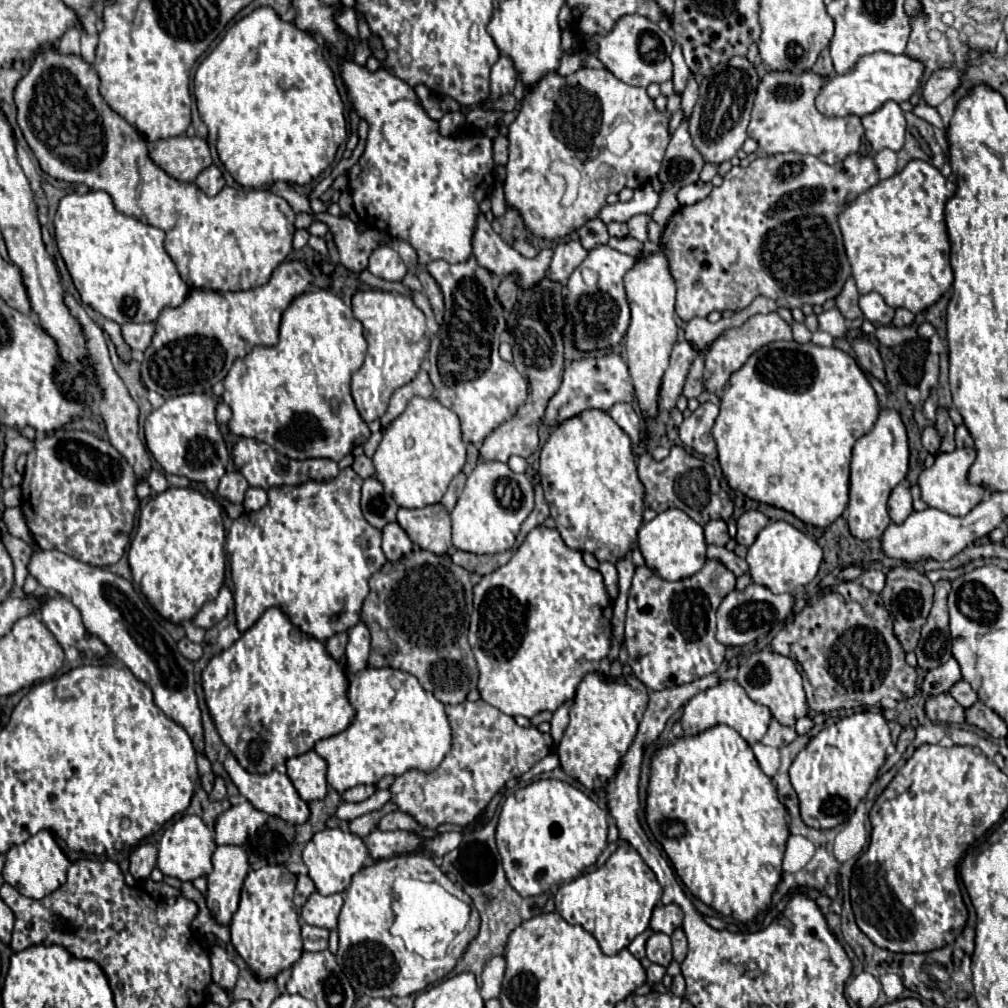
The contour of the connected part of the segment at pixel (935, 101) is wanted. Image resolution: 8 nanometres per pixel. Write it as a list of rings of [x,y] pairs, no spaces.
[[[950,68],[950,70],[938,70],[934,72],[928,82],[922,88],[922,100],[936,108],[938,104],[942,104],[958,86],[960,86],[960,70],[958,68]]]

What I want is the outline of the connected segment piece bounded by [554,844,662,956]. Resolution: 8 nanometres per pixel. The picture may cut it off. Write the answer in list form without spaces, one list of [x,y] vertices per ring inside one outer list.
[[[622,844],[596,872],[562,884],[554,896],[554,902],[556,910],[568,924],[580,924],[598,940],[602,952],[612,956],[648,928],[650,914],[660,902],[660,896],[662,888],[654,872],[630,844]]]

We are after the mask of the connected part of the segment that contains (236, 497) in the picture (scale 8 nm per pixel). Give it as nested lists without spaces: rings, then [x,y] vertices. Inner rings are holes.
[[[228,470],[218,484],[218,494],[228,498],[232,504],[242,504],[244,492],[248,490],[248,486],[250,484],[246,482],[246,478],[238,470]]]

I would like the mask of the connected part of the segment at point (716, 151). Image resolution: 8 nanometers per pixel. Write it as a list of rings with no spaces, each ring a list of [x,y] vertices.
[[[734,56],[730,62],[718,64],[718,68],[714,68],[710,76],[700,82],[700,96],[690,116],[690,136],[706,162],[722,164],[736,156],[736,152],[742,148],[744,140],[748,138],[746,130],[758,84],[760,78],[756,68],[744,56]]]

